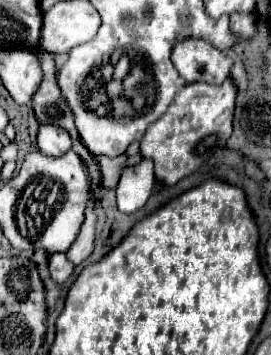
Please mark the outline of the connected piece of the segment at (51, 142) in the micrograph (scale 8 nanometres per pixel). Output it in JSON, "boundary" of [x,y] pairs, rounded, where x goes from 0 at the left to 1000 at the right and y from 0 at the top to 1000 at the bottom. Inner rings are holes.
{"boundary":[[[155,349],[140,372],[140,417],[177,439],[221,439],[266,417],[266,389],[221,355]]]}

